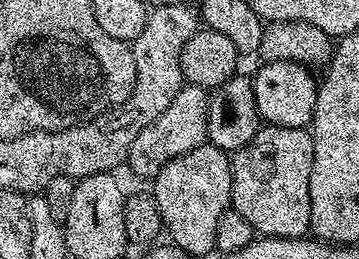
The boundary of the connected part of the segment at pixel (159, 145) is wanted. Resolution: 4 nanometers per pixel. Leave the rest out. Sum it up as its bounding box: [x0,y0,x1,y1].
[126,84,209,178]

